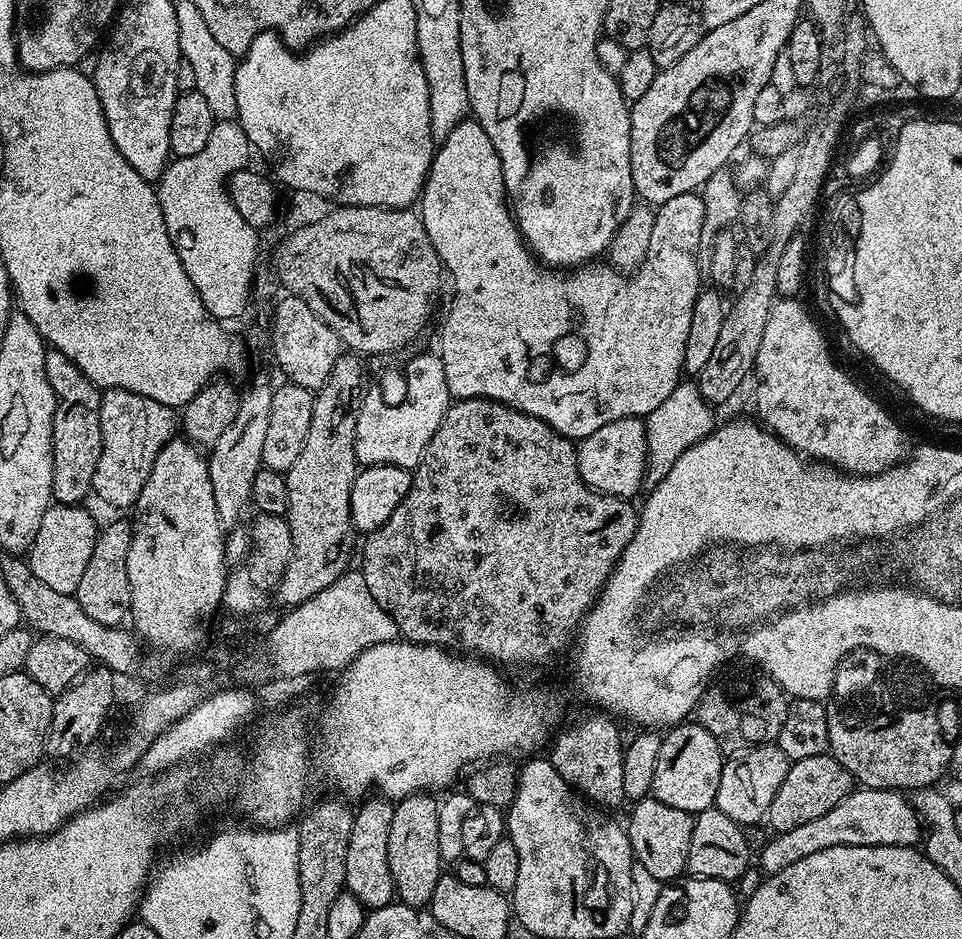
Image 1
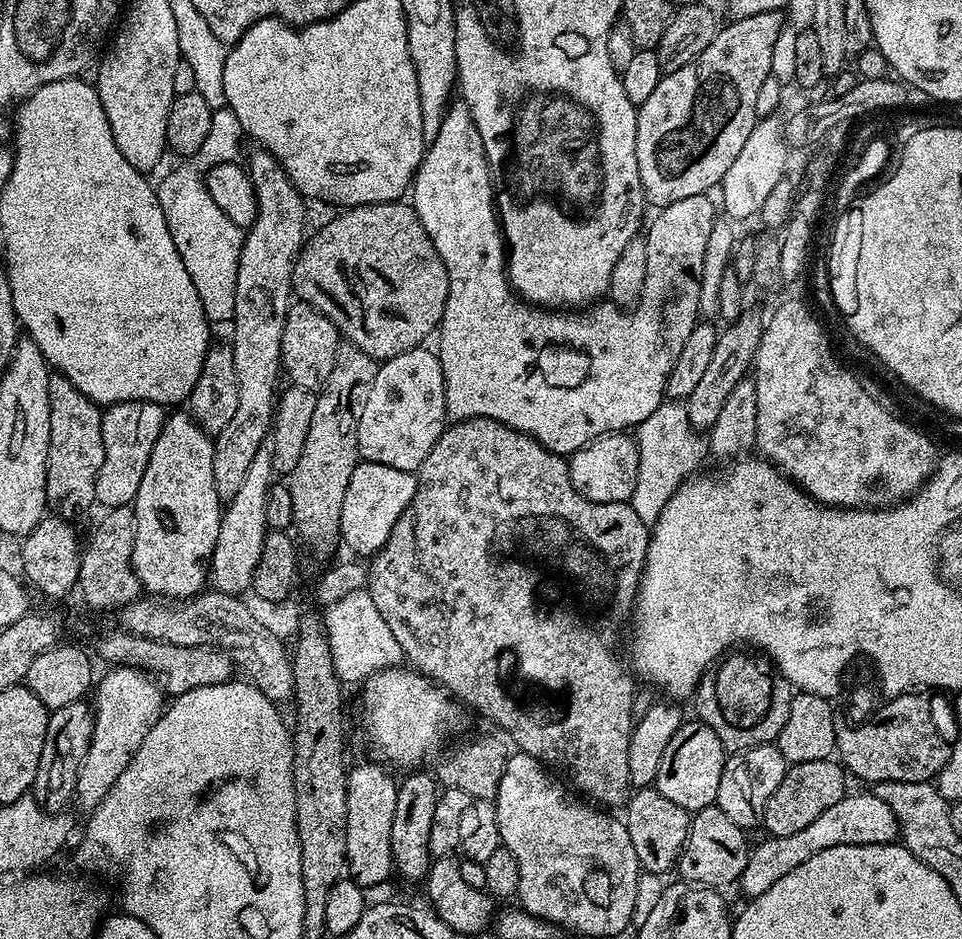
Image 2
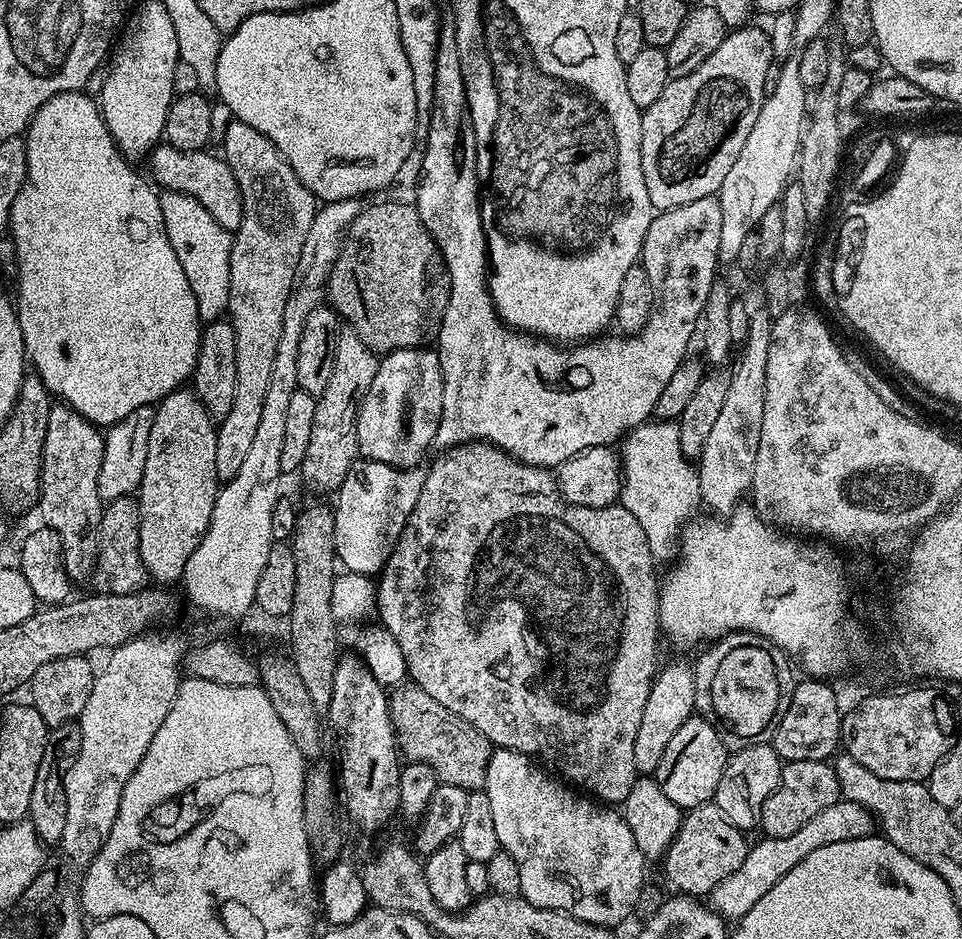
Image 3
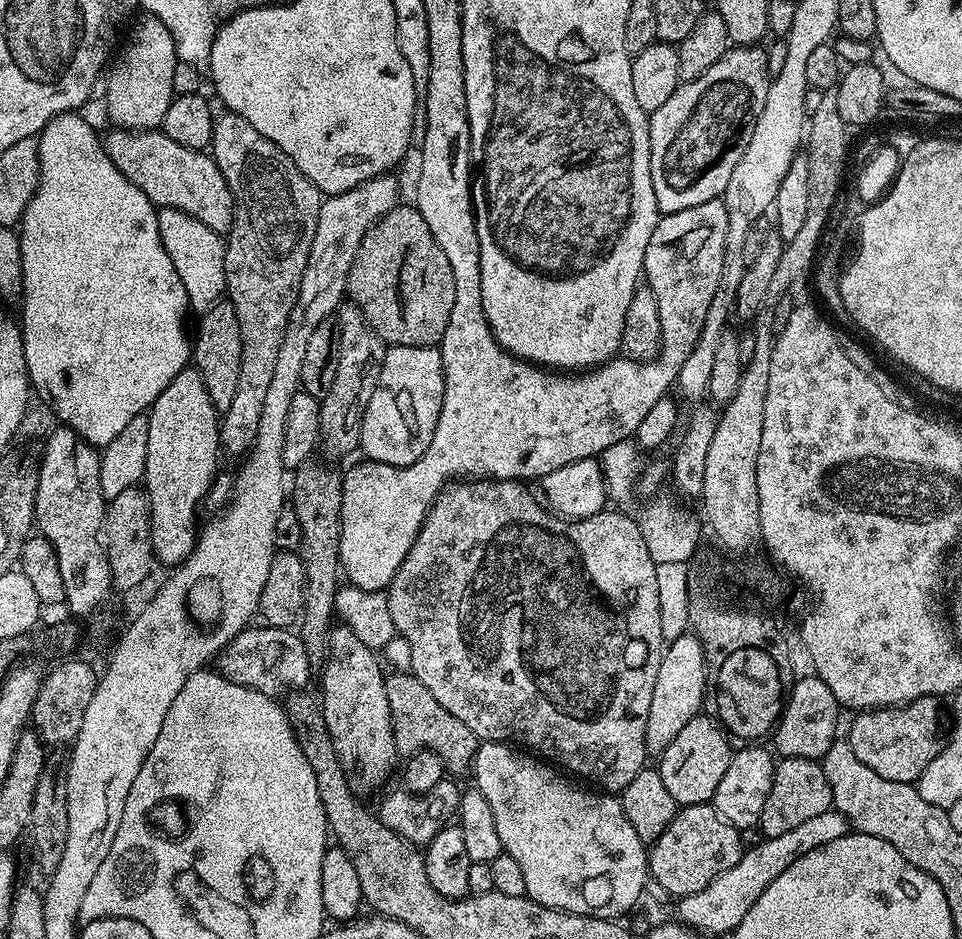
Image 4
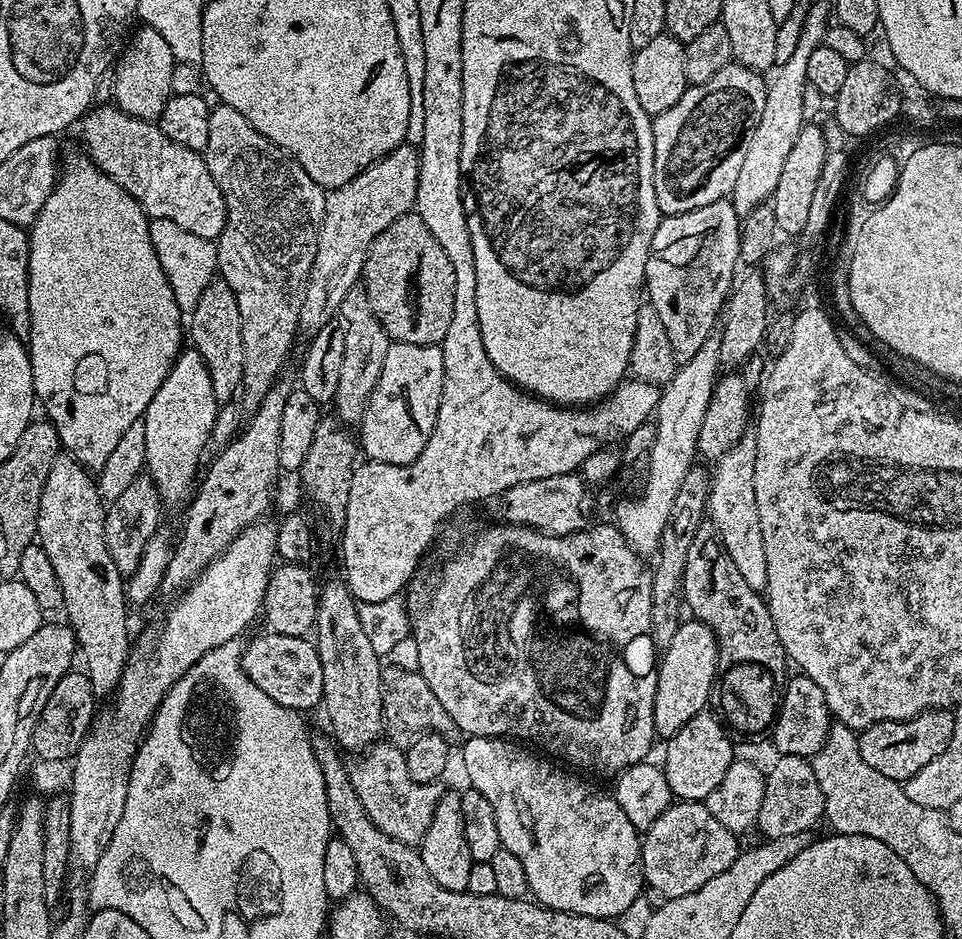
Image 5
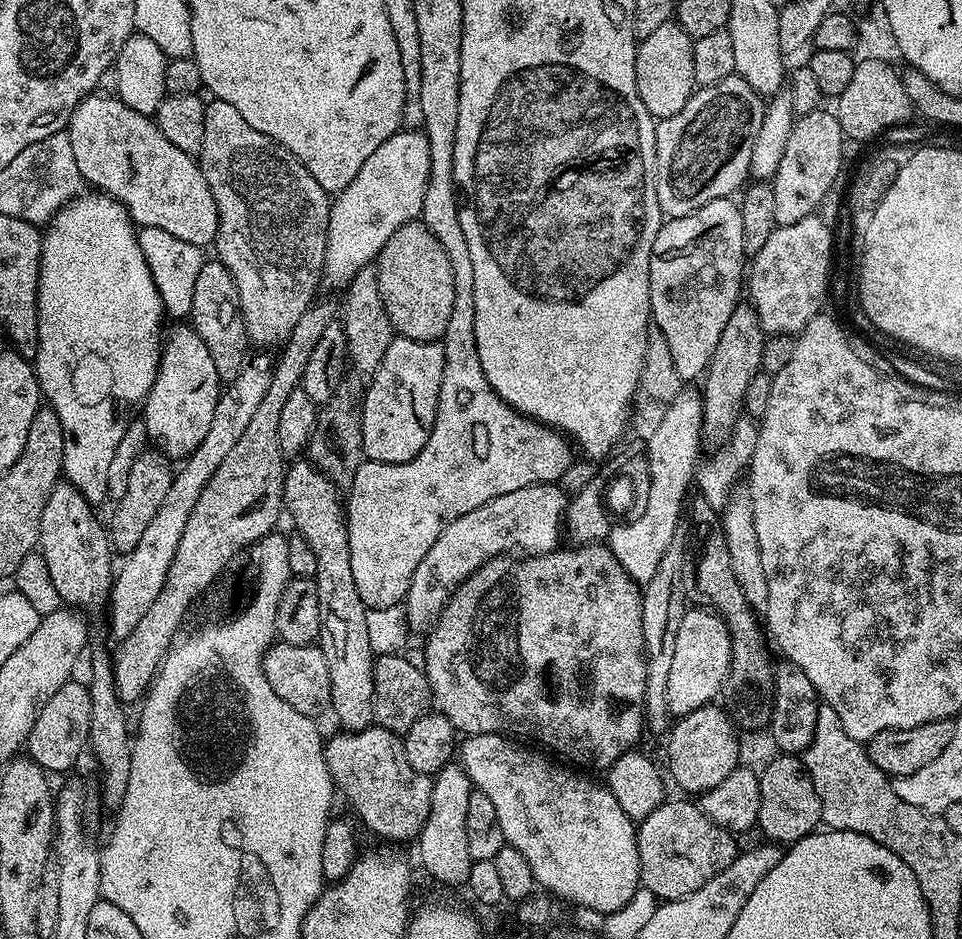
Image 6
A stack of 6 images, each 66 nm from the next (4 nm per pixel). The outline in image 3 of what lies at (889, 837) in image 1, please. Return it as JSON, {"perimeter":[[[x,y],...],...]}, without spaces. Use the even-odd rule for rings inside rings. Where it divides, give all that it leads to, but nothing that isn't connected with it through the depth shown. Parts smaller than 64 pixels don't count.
{"perimeter":[[[843,798],[836,800],[834,806],[826,806],[819,814],[814,814],[810,822],[798,826],[794,834],[787,838],[760,838],[757,844],[749,847],[746,858],[730,878],[722,878],[718,886],[710,893],[710,907],[713,912],[724,917],[725,921],[738,922],[778,882],[778,878],[786,878],[802,858],[808,857],[813,850],[819,850],[822,846],[831,846],[834,842],[850,842],[854,838],[866,838],[873,835],[874,817],[862,806]]]}

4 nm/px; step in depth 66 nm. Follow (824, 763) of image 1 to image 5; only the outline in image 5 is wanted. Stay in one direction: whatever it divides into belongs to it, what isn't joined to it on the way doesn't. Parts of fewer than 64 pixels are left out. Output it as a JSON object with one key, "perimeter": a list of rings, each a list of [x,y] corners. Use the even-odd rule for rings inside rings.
{"perimeter":[[[777,755],[772,769],[767,769],[764,777],[762,806],[758,809],[756,828],[761,837],[773,840],[786,838],[786,834],[798,834],[815,829],[816,823],[824,820],[824,799],[822,786],[814,778],[811,759],[802,756]]]}

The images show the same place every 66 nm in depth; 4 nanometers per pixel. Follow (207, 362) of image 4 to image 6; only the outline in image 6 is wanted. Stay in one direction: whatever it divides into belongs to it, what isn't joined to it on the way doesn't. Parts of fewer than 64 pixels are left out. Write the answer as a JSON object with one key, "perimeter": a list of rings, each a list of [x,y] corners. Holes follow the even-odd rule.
{"perimeter":[[[205,259],[198,274],[198,282],[194,282],[190,326],[198,334],[198,338],[206,342],[206,350],[210,350],[210,359],[214,361],[214,370],[218,370],[221,382],[231,382],[238,378],[238,374],[250,359],[250,341],[240,313],[238,286],[234,286],[230,270],[226,270],[226,266],[220,263],[219,259]]]}

